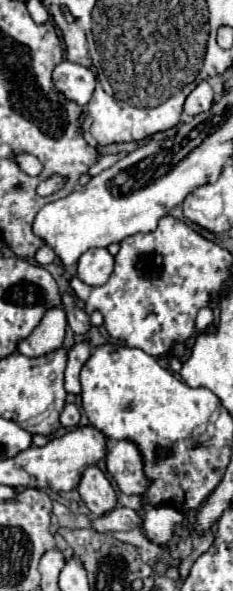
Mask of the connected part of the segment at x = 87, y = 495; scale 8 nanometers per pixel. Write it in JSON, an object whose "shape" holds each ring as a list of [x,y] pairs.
{"shape":[[[91,466],[85,470],[81,484],[79,484],[79,494],[83,496],[85,506],[95,516],[103,516],[105,512],[117,506],[117,496],[115,496],[111,482],[97,466]]]}

